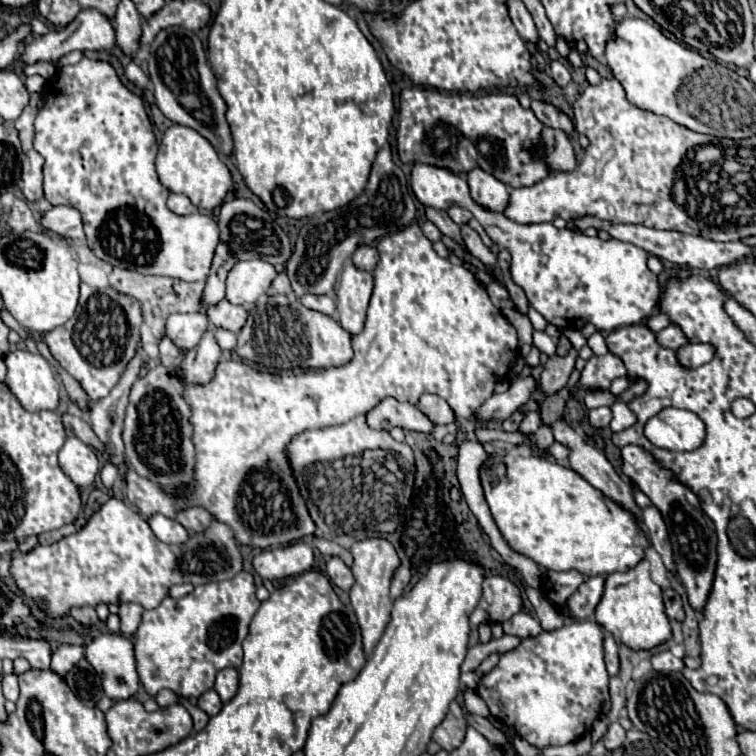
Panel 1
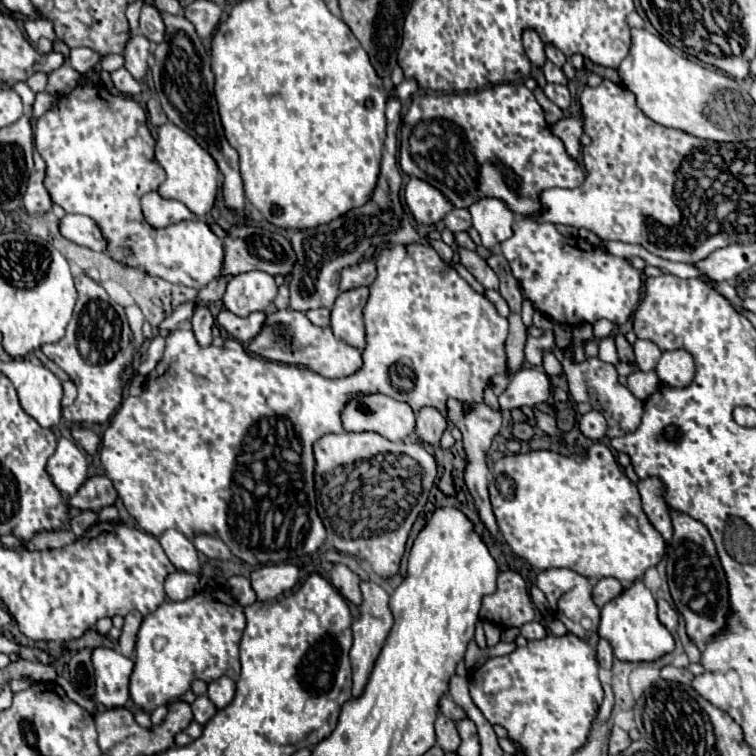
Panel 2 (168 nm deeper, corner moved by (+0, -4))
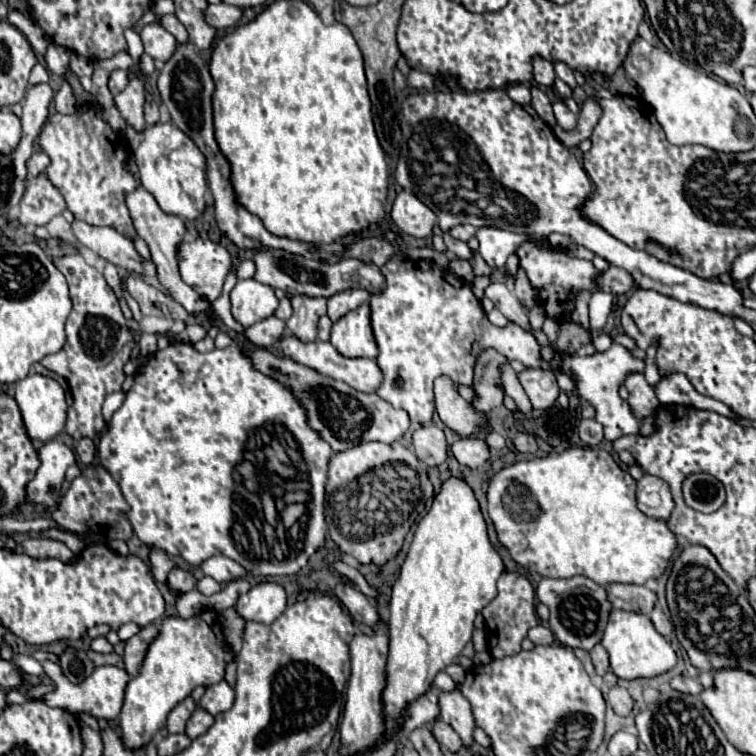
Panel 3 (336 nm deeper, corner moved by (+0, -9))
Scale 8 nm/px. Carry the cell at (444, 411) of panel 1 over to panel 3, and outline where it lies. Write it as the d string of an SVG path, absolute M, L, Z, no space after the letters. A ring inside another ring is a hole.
M426 425L414 431L412 435L414 453L420 461L424 461L428 467L440 465L446 461L446 437L444 431L436 425Z

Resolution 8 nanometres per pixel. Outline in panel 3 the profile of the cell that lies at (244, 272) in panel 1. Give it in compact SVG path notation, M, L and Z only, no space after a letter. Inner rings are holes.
M256 279L238 281L236 287L230 291L232 315L242 327L250 327L266 317L270 317L276 307L278 299L270 285L258 283Z

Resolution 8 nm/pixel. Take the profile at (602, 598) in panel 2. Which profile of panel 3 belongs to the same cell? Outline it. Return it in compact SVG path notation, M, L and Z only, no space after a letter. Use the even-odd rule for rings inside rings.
M610 583L606 587L608 599L614 609L624 609L624 611L640 611L640 613L650 613L656 595L642 587L642 585L624 585L624 583Z

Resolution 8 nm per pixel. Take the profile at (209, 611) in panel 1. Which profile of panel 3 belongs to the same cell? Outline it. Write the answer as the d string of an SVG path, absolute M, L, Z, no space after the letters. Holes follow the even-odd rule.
M202 611L194 617L182 619L180 615L164 617L160 631L148 645L140 673L128 683L124 707L120 713L120 729L126 747L146 745L154 733L166 725L168 713L186 699L198 685L220 683L226 675L228 663L234 659L232 647L226 643L222 625L214 611Z

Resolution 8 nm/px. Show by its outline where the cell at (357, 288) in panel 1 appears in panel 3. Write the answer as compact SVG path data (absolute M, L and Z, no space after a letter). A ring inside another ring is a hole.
M362 303L354 311L342 315L342 319L334 321L330 343L344 357L374 359L378 355L378 347L370 327L370 305Z

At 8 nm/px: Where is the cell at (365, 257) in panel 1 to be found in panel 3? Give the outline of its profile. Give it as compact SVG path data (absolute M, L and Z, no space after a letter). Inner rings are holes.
M360 287L358 289L350 289L350 291L340 291L338 295L332 295L330 301L328 301L328 317L332 321L336 321L342 315L346 315L348 311L352 311L358 305L368 303L368 301L370 301L370 293L362 291Z

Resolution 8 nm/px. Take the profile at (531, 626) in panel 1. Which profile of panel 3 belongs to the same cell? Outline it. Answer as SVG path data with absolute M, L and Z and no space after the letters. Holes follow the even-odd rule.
M536 625L528 631L528 639L534 643L534 645L552 645L554 643L554 635L548 627L544 625Z

